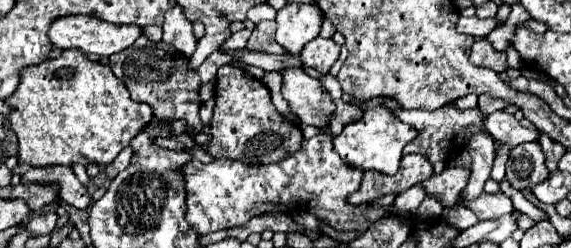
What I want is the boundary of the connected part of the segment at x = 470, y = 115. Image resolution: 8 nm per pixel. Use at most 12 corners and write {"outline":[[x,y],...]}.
{"outline":[[454,102],[392,110],[418,130],[404,154],[426,156],[440,174],[480,132],[486,114]]}

